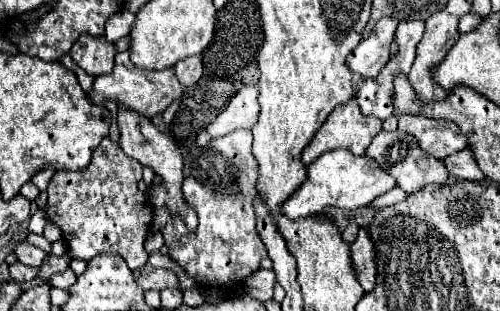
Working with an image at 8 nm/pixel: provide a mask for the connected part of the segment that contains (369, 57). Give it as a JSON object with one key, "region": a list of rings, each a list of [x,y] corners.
{"region":[[[381,17],[375,25],[375,29],[369,33],[369,37],[361,39],[361,43],[355,47],[353,53],[349,53],[347,63],[349,69],[363,79],[369,79],[373,75],[379,75],[379,71],[389,61],[389,49],[393,43],[393,35],[399,21]]]}

